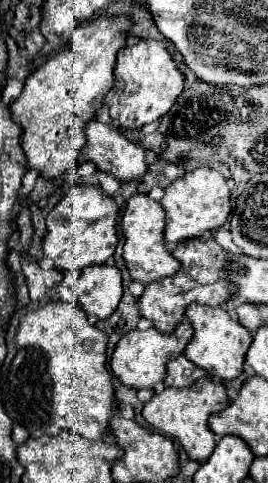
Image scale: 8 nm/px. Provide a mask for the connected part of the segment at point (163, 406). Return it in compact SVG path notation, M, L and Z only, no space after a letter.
M202 378L202 380L196 380L192 386L186 386L186 388L180 388L180 390L178 388L164 388L162 392L154 394L152 400L144 404L142 416L148 424L162 430L166 436L176 438L192 460L204 462L216 446L214 434L208 428L208 416L214 410L226 408L228 402L230 400L228 400L226 388L222 384L216 384L210 378Z

